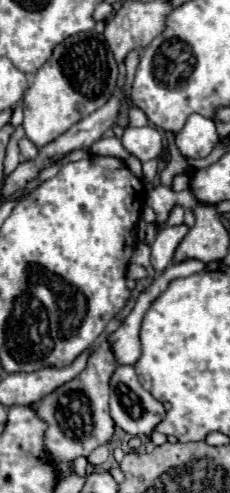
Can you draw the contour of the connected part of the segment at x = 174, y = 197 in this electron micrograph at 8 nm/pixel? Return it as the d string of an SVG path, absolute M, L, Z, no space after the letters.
M158 184L148 192L148 206L156 212L158 216L158 224L166 224L168 212L172 210L174 204L180 204L184 208L190 208L194 204L186 204L186 202L196 202L196 196L192 194L190 188L182 190L182 192L172 192L170 188Z

